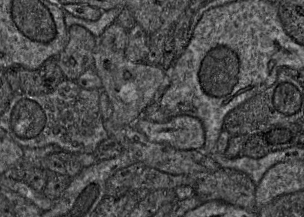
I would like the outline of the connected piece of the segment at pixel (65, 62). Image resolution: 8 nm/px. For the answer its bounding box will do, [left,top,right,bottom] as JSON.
[56,25,97,81]

